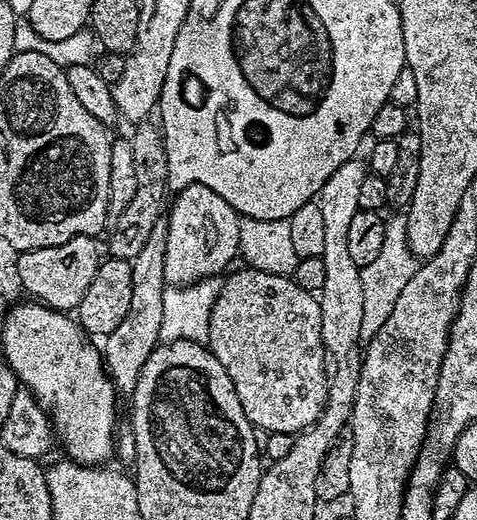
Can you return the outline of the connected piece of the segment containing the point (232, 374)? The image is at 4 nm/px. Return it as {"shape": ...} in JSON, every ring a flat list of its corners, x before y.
{"shape":[[250,267,240,268,227,282,224,280,220,284,209,317,206,344,221,367,225,367,229,379,233,379,233,391,237,391,237,399,241,399,241,411,245,411,256,430,268,435,298,435,319,418,327,401,319,298,302,289,290,276,269,274]]}

